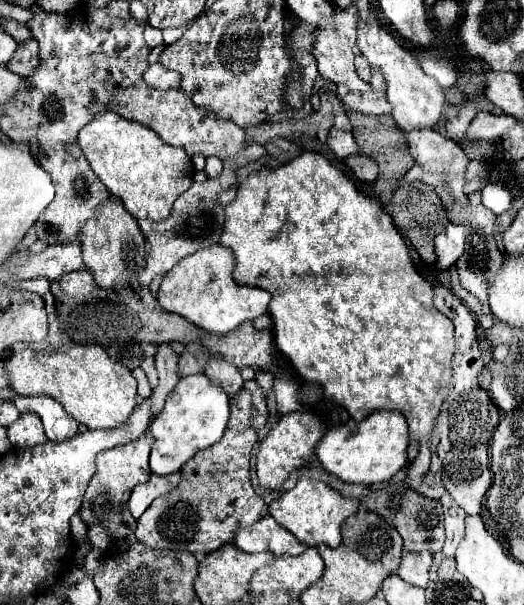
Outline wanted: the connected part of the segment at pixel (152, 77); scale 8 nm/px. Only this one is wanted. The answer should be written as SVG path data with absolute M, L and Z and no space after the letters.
M154 63L144 71L144 83L154 89L178 89L180 75L172 73L170 69L164 69L160 63Z

